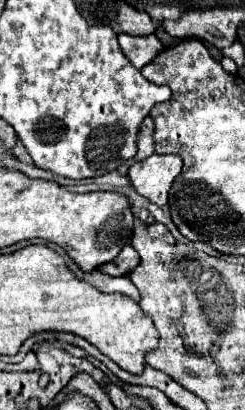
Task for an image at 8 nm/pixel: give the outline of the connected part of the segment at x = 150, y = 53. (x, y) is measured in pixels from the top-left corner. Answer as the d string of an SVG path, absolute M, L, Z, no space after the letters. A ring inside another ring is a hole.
M119 34L119 44L121 44L123 54L131 60L131 64L135 68L143 68L145 64L153 62L155 56L163 50L163 44L155 34L151 34L151 36Z

